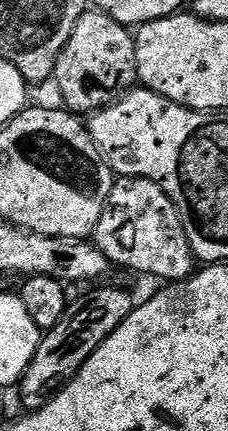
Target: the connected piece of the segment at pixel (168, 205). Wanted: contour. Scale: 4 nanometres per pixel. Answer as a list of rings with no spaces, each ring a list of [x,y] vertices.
[[[120,177],[113,184],[108,196],[108,205],[104,208],[104,214],[94,234],[94,244],[107,255],[113,266],[125,265],[136,273],[149,273],[152,277],[161,277],[161,282],[164,283],[186,280],[192,276],[198,265],[179,211],[174,207],[172,200],[164,194],[162,187],[158,187],[158,183],[145,177]]]

